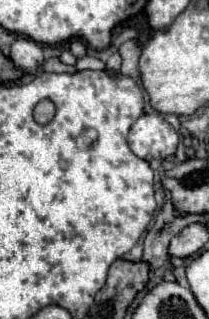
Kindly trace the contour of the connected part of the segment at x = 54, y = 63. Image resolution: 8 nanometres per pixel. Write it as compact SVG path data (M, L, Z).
M50 58L50 60L46 60L46 62L44 62L44 70L46 70L46 72L76 72L74 66L66 66L66 64L62 64L58 58Z

